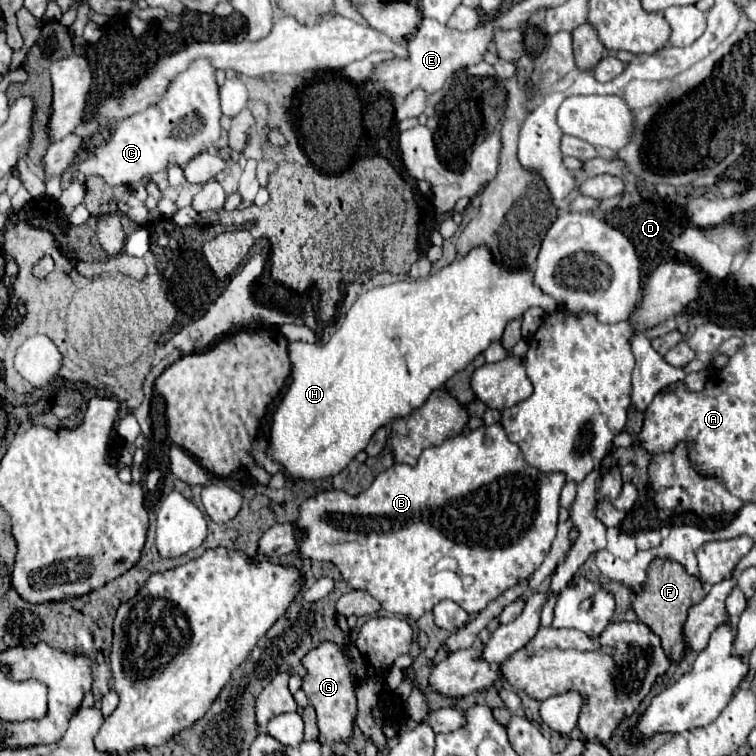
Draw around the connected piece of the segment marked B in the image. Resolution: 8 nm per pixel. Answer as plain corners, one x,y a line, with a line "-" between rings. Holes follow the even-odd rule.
494,424
494,426
480,426
468,434
458,434
454,438
448,438
444,440
440,446
430,446
426,448
418,462
414,466
410,464
394,464
390,466
388,470
380,472
376,476
376,480
372,482
372,486
364,492
360,492
358,496
350,496
346,494
344,490
326,490
326,492
318,492
314,496
308,496
306,500
300,502
300,508
298,508
298,518
292,522
292,526
300,532
298,532
298,558
310,558
310,560
330,560
334,562
344,580
356,588
356,590
366,590
370,596
374,596
382,608
386,612
396,612
396,614
402,614
410,620
418,620
424,612
432,610
434,604
438,604
440,600
452,600
456,602
458,606
462,606
468,614
478,614
480,610
484,610
492,600
496,600
504,590
512,588
514,584
518,584
520,580
528,578
544,560
544,556
548,554
554,538
556,538
556,528
558,528
558,510
560,510
560,492
562,492
562,486
566,482
566,476
562,472
554,472
554,474
546,474
546,472
538,472
536,468
528,466
522,458
522,452
520,448
510,442
506,438
506,432
502,428
502,424
-
484,436
490,438
490,444
484,442
-
440,558
454,558
458,562
458,570
460,574
458,576
452,576
452,574
442,574
442,572
436,572
432,574
432,568
436,566
436,562
-
464,576
468,576
472,582
466,586
464,584

